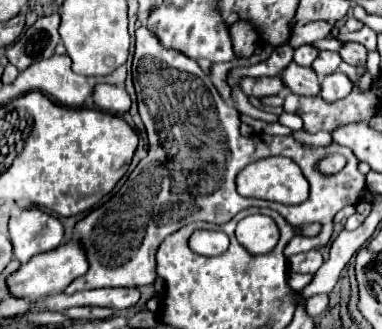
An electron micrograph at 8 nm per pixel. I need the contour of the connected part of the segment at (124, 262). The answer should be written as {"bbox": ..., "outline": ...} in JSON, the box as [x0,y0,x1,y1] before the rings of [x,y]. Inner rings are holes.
{"bbox":[64,27,364,295],"outline":[[[138,27],[136,29],[136,53],[134,53],[134,63],[132,63],[132,75],[134,75],[134,87],[138,95],[138,111],[140,117],[146,125],[148,133],[148,155],[138,163],[138,167],[128,175],[124,185],[116,195],[112,195],[110,201],[94,209],[90,215],[86,215],[78,225],[76,225],[76,235],[80,237],[82,245],[86,245],[86,255],[90,259],[90,269],[84,277],[78,277],[72,281],[72,285],[64,291],[68,295],[80,291],[80,289],[100,289],[100,287],[144,287],[144,285],[154,285],[156,281],[156,251],[162,241],[178,231],[180,227],[192,223],[192,221],[208,221],[222,225],[230,221],[236,213],[240,213],[246,207],[258,205],[258,207],[270,207],[278,211],[288,223],[322,223],[324,229],[318,237],[306,239],[306,237],[294,237],[290,241],[290,247],[284,249],[284,257],[290,259],[302,251],[318,249],[324,247],[334,231],[334,215],[346,207],[346,205],[356,205],[360,191],[364,189],[364,177],[356,169],[358,161],[354,153],[346,147],[340,147],[332,143],[330,147],[304,147],[292,137],[270,137],[270,135],[254,135],[254,137],[242,137],[238,127],[240,127],[240,117],[234,107],[226,105],[222,97],[218,95],[216,87],[212,85],[210,77],[198,67],[196,61],[188,59],[182,53],[176,51],[166,51],[158,39],[146,29]],[[330,153],[340,153],[346,157],[346,167],[336,173],[336,175],[324,175],[316,169],[320,163],[320,157],[328,157]],[[274,155],[284,155],[292,159],[304,173],[304,177],[310,183],[310,197],[300,203],[300,205],[278,205],[272,201],[254,201],[246,199],[236,191],[236,173],[244,169],[244,165],[250,165],[258,159],[264,157],[274,157]]]}

